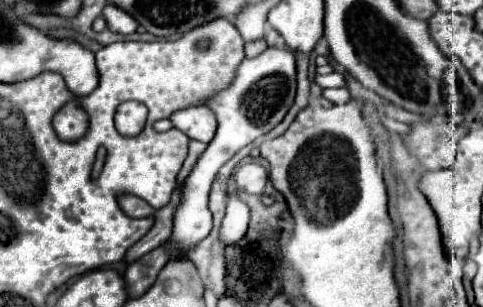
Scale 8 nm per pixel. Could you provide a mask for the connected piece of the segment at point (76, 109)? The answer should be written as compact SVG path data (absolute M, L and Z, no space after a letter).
M70 102L70 106L62 108L54 118L54 130L62 140L72 142L74 138L82 138L86 132L86 114L82 112L78 102Z

